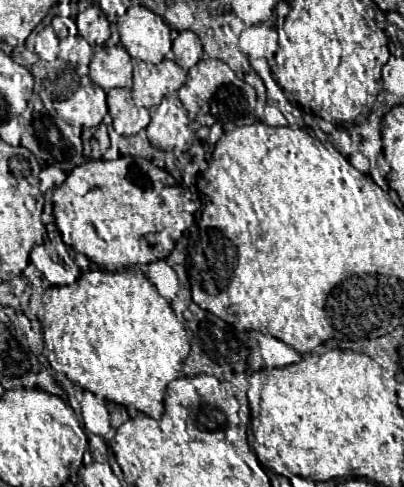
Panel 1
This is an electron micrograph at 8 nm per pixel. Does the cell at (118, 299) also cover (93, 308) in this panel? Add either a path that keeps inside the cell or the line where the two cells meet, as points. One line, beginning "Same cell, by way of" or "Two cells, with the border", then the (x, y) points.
Same cell, by way of (107, 293)

